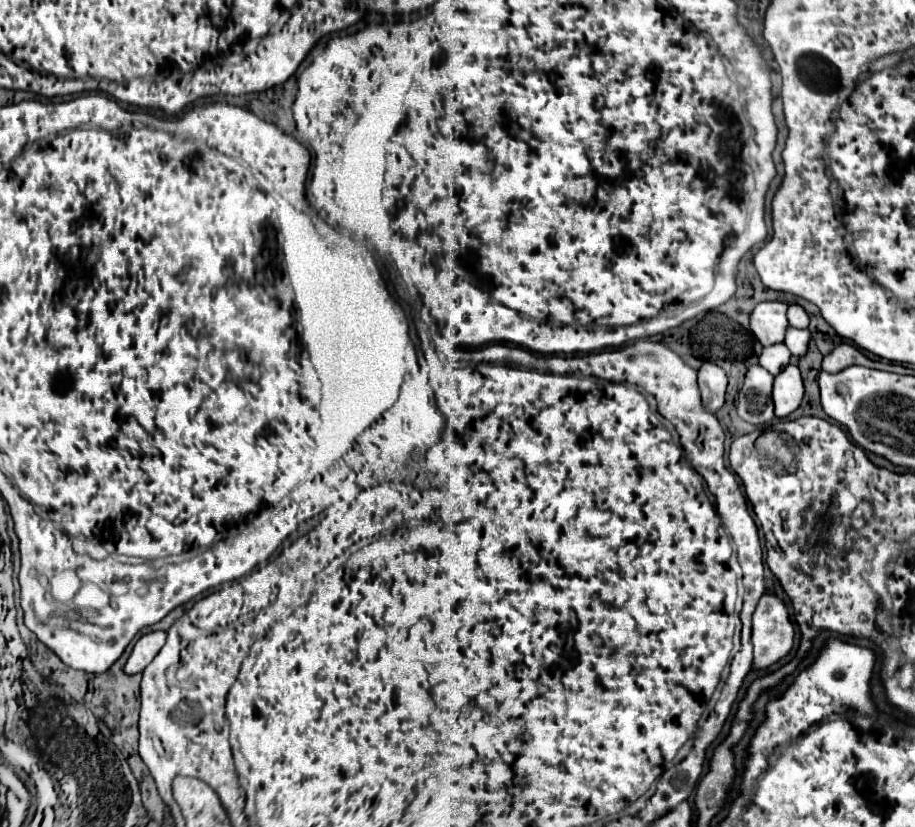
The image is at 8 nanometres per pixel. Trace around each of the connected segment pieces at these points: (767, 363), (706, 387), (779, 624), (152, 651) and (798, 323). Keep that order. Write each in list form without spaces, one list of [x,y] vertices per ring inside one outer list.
[[[777,343],[777,345],[771,345],[771,347],[765,347],[759,355],[759,365],[763,369],[767,369],[771,375],[779,375],[787,365],[789,365],[789,359],[791,359],[791,353],[789,349],[783,345],[783,343]]]
[[[705,363],[699,369],[699,391],[703,405],[709,411],[717,411],[725,403],[725,389],[727,389],[727,375],[715,363]]]
[[[765,593],[753,611],[753,669],[769,669],[773,663],[789,655],[793,635],[795,631],[785,601],[773,593]]]
[[[153,631],[153,633],[139,637],[137,643],[133,645],[133,651],[131,651],[127,663],[125,663],[125,673],[129,673],[129,675],[141,673],[145,669],[145,665],[149,665],[151,659],[159,653],[163,643],[165,643],[163,631]]]
[[[789,305],[787,319],[789,319],[789,325],[795,329],[807,329],[809,325],[809,317],[801,305]]]

